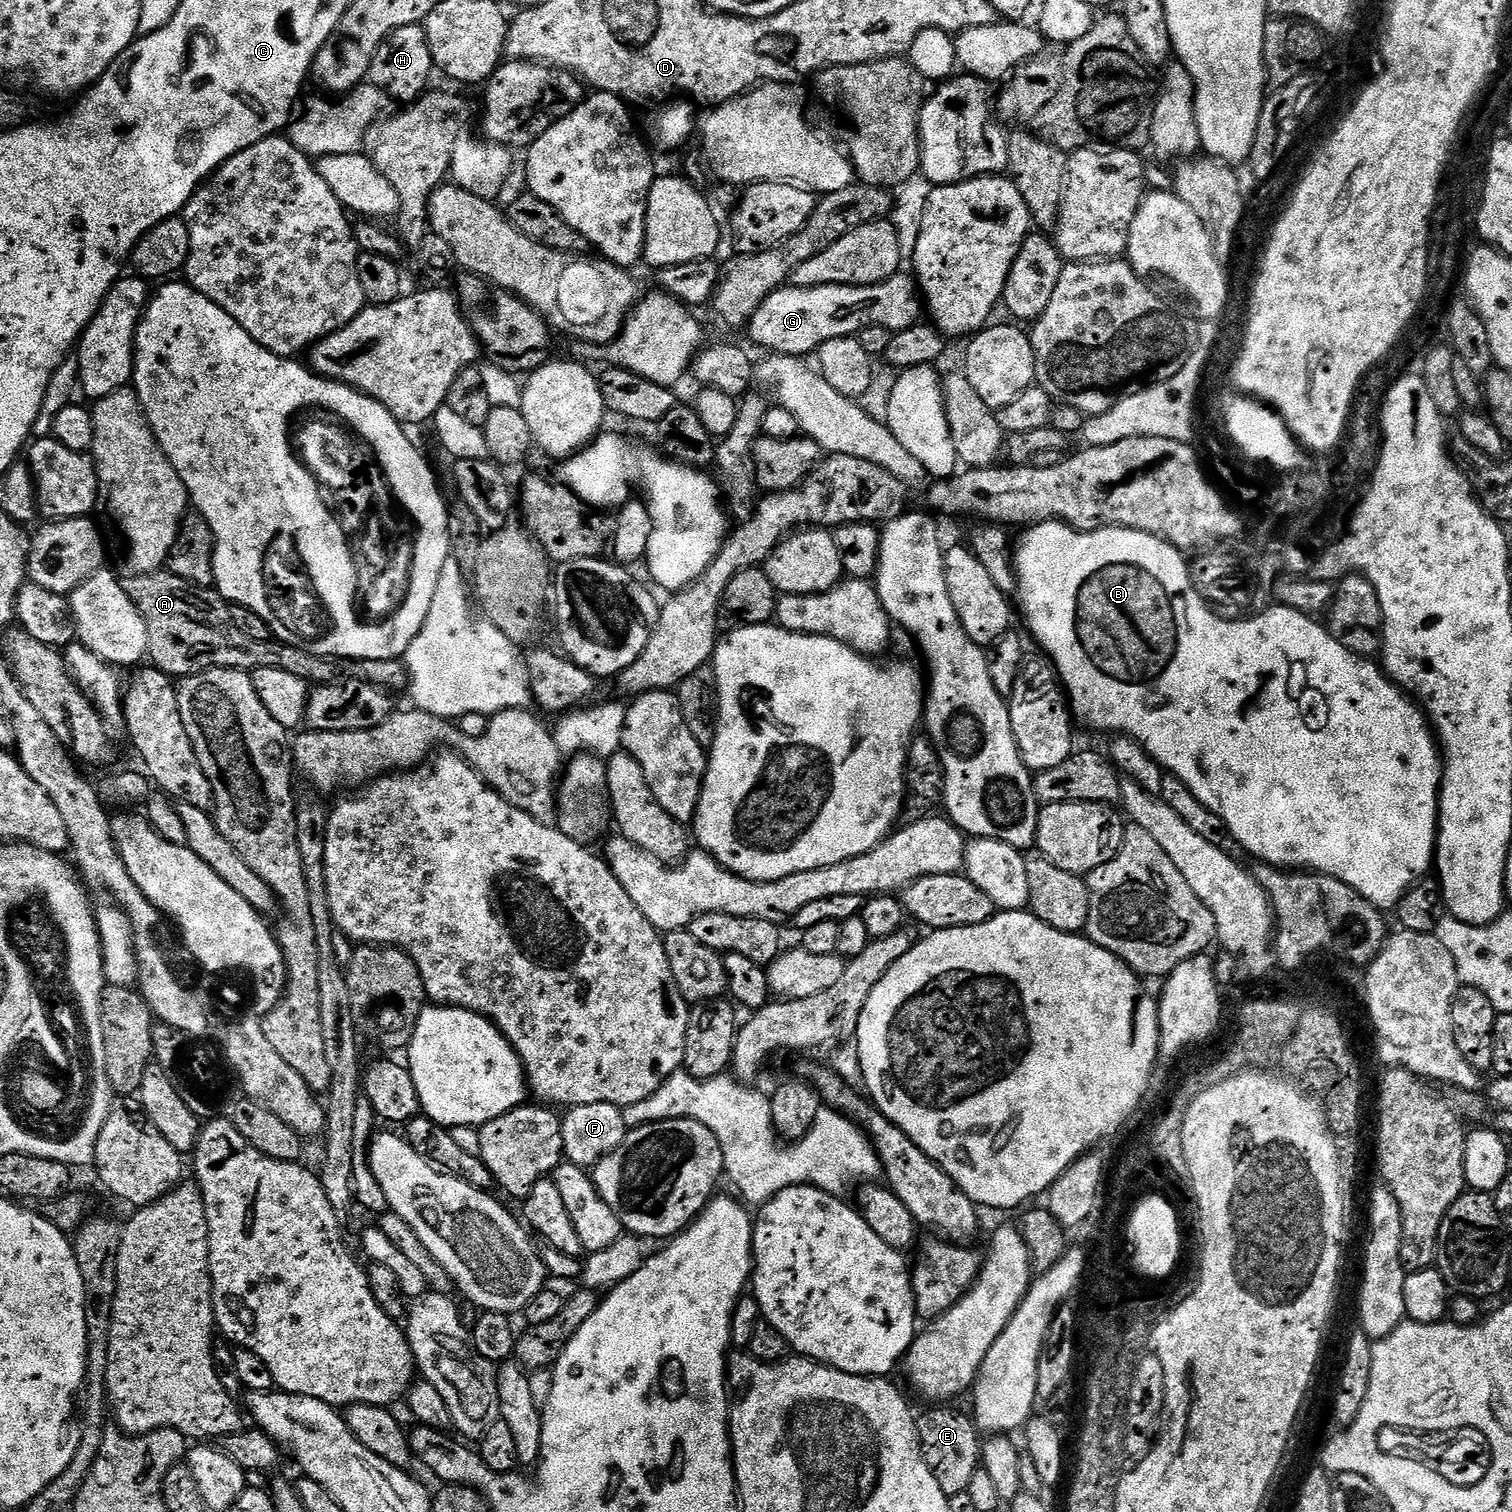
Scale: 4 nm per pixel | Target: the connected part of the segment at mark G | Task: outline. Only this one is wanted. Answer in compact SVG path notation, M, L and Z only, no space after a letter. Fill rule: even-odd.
M897 274L870 286L827 284L813 288L785 286L774 290L754 310L746 335L766 352L778 356L811 357L830 338L856 336L866 326L886 326L892 333L921 323L922 296L911 275Z

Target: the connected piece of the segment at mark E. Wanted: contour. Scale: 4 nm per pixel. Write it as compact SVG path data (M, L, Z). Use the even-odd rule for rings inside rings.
M952 1406L929 1408L932 1408L929 1412L921 1411L916 1418L922 1458L926 1466L930 1466L930 1474L938 1478L938 1486L942 1486L947 1496L967 1492L970 1478L974 1478L977 1468L982 1464L982 1436L975 1419L967 1411L955 1412Z

